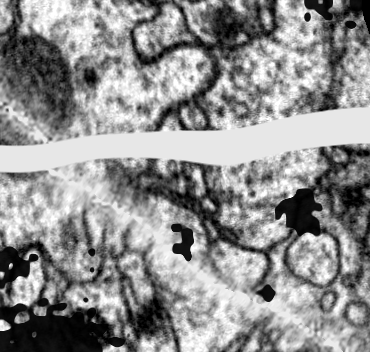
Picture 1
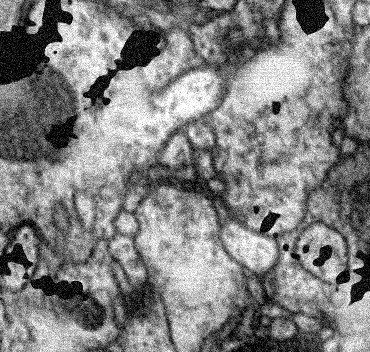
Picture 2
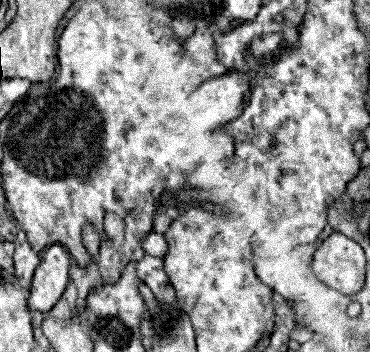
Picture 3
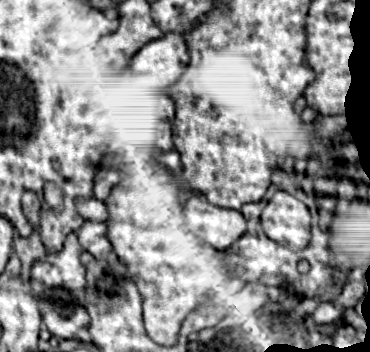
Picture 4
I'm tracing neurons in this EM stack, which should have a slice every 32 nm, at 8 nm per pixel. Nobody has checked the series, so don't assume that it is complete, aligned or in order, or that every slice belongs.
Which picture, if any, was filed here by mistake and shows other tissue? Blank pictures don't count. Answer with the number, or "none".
none

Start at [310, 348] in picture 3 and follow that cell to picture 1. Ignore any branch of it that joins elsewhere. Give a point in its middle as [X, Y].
[289, 344]

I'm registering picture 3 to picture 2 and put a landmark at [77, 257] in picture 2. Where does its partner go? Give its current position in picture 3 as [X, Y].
[106, 279]

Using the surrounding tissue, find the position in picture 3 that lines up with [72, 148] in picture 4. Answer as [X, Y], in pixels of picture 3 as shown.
[134, 180]

